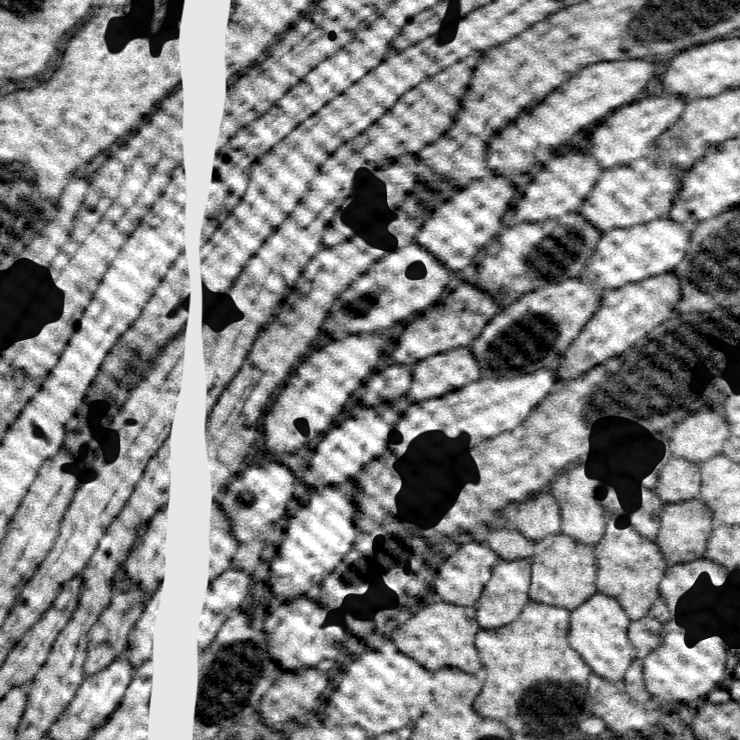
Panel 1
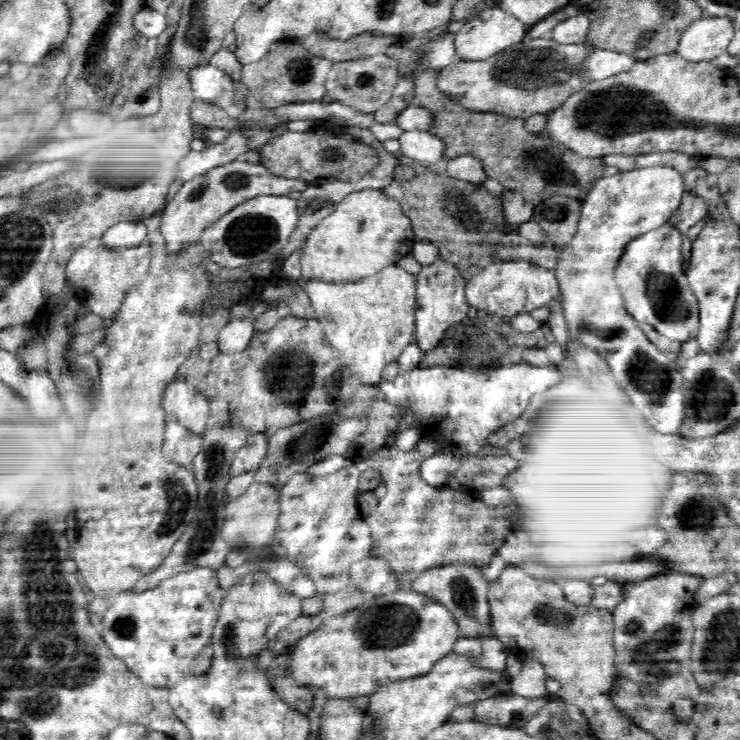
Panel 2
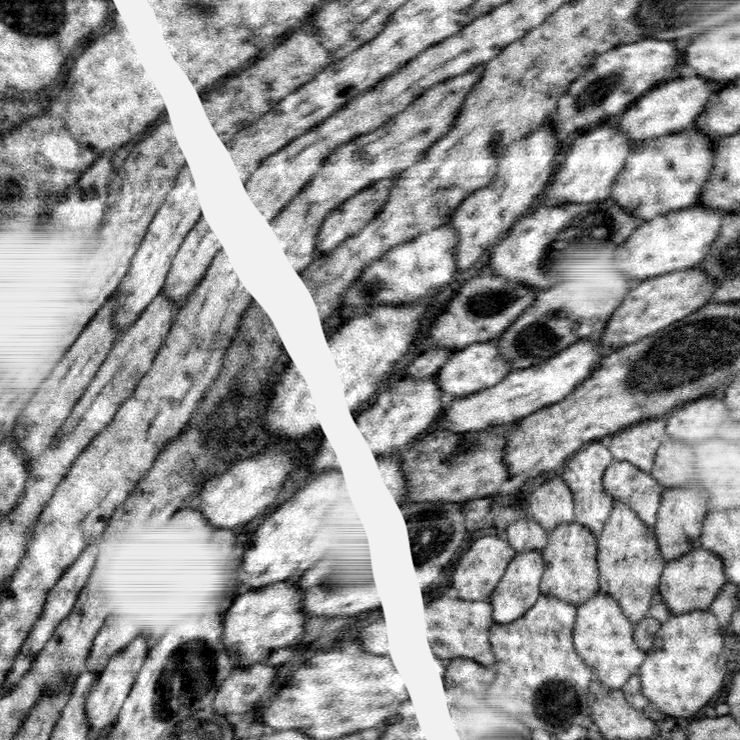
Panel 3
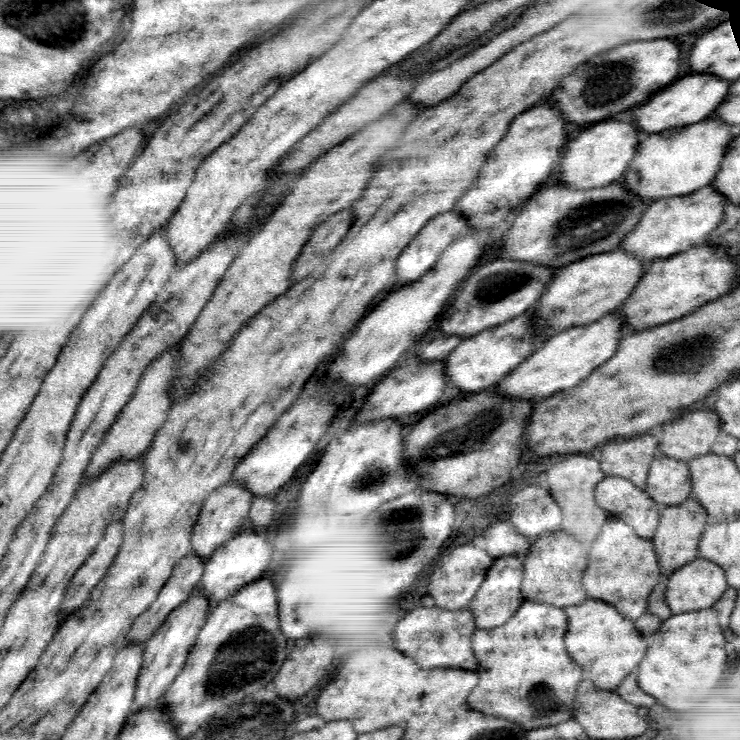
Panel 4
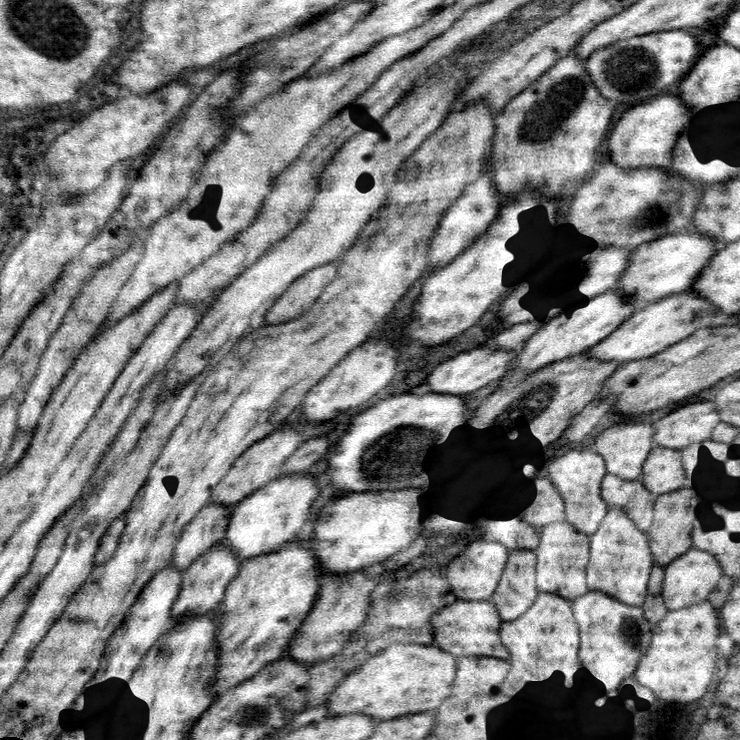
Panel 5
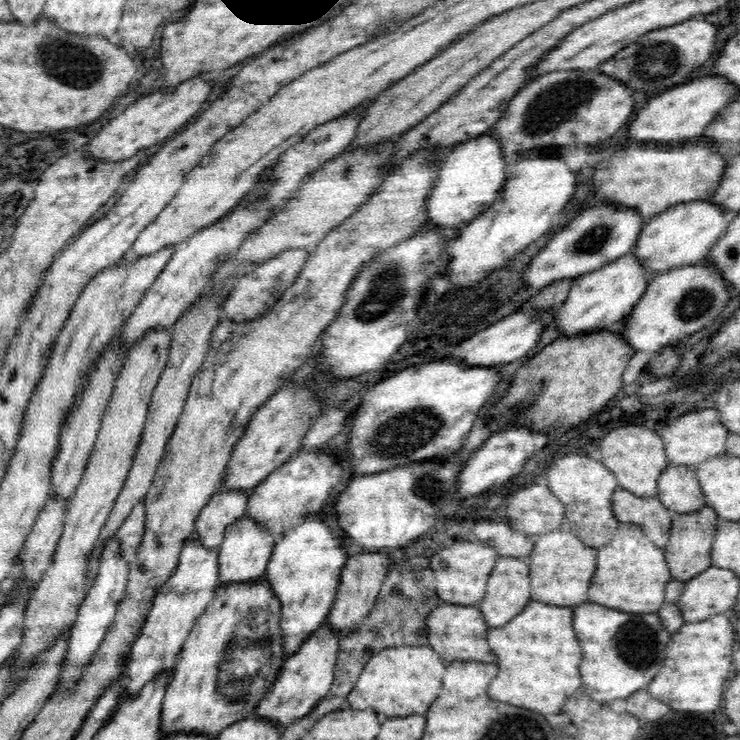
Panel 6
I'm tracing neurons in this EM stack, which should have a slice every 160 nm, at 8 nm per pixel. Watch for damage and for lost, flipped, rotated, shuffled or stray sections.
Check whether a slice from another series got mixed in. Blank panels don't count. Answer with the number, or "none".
2

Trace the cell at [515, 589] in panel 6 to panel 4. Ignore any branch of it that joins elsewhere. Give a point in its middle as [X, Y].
[498, 602]

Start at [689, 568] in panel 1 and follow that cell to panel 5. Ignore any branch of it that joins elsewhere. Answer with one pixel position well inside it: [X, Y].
[691, 579]

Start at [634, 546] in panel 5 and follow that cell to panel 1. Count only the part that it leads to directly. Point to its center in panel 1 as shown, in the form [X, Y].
[630, 568]

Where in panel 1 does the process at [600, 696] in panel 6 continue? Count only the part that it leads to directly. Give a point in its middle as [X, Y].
[599, 631]

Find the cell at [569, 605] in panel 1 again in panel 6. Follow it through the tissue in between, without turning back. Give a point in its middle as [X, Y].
[561, 568]

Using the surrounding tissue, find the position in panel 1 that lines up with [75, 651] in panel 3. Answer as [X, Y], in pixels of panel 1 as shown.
[79, 645]

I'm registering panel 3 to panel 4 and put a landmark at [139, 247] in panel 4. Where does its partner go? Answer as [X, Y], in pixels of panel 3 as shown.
[130, 259]

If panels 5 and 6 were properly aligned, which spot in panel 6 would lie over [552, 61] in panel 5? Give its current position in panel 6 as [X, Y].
[547, 65]

